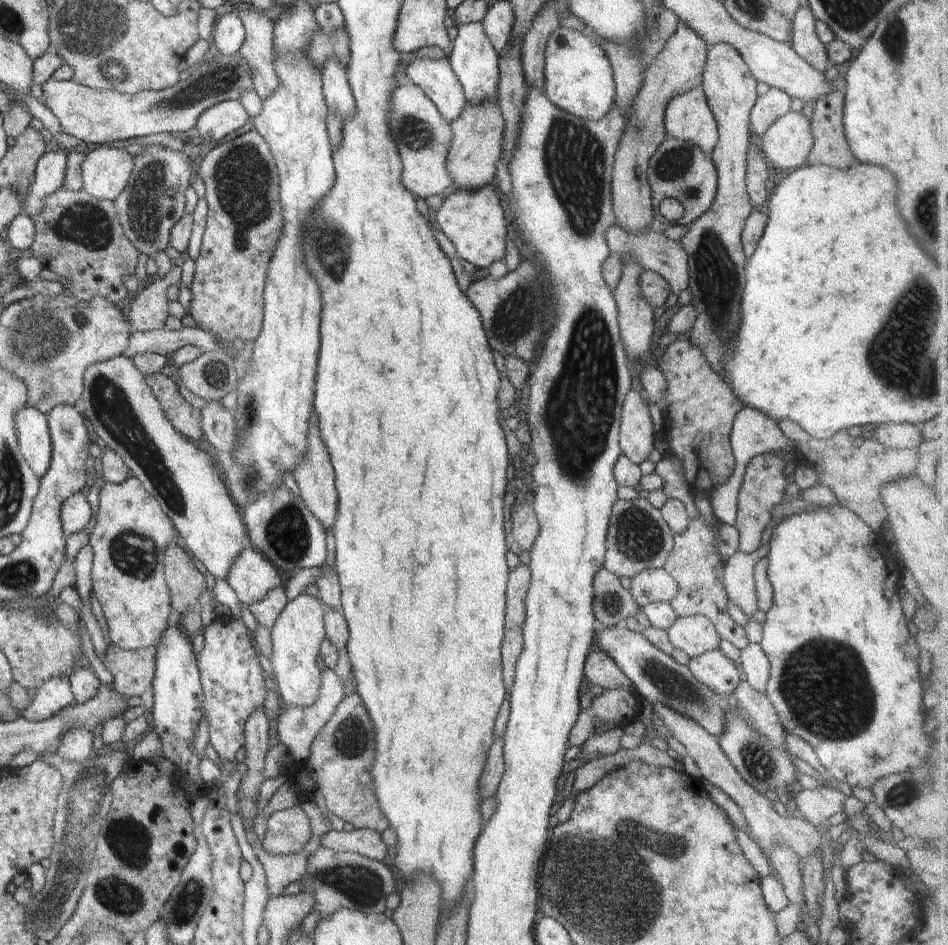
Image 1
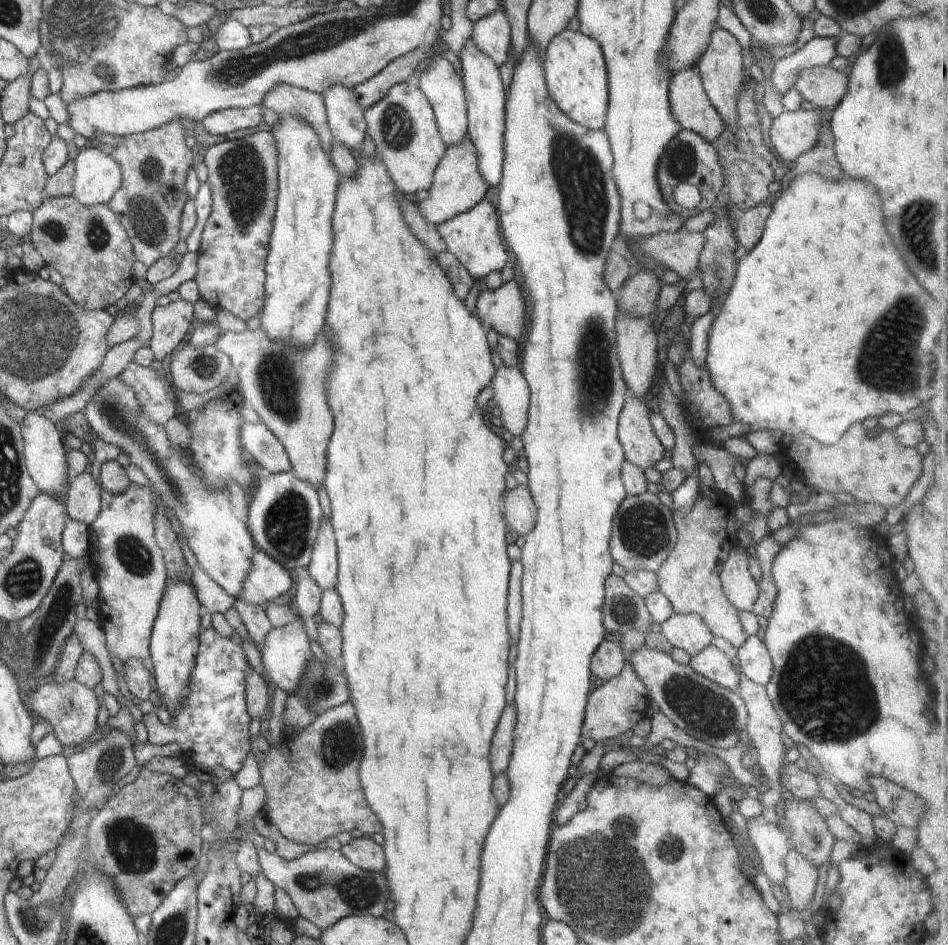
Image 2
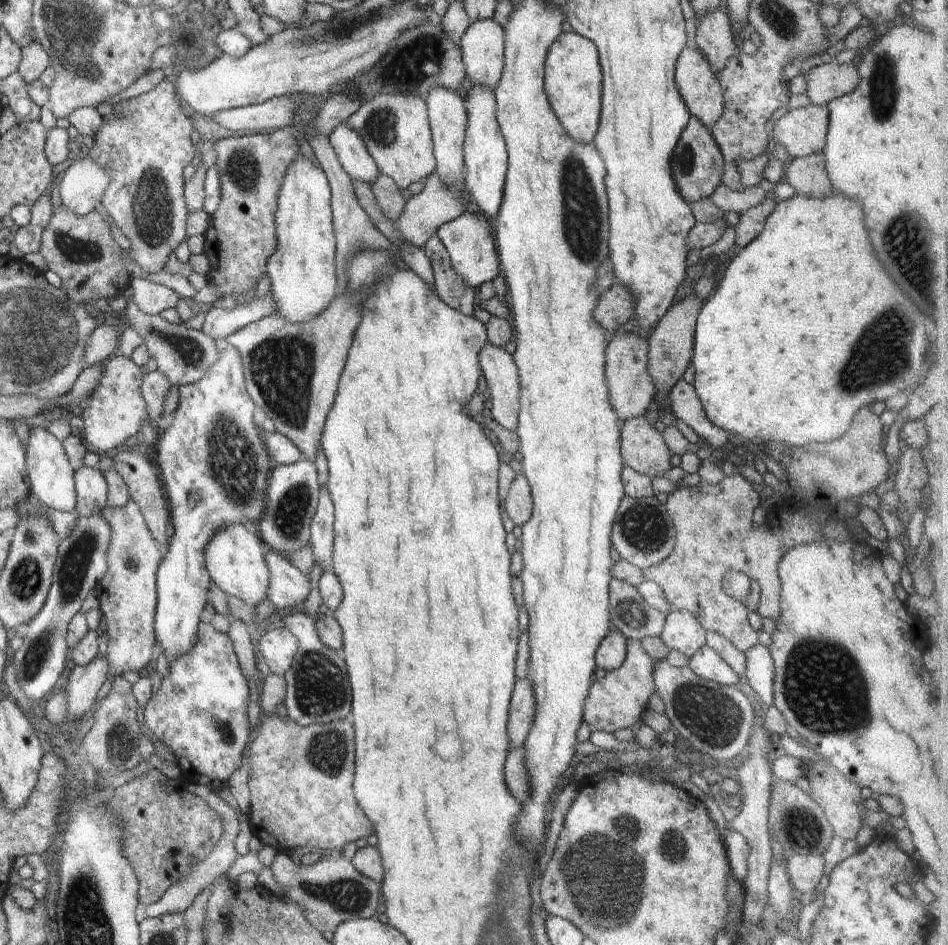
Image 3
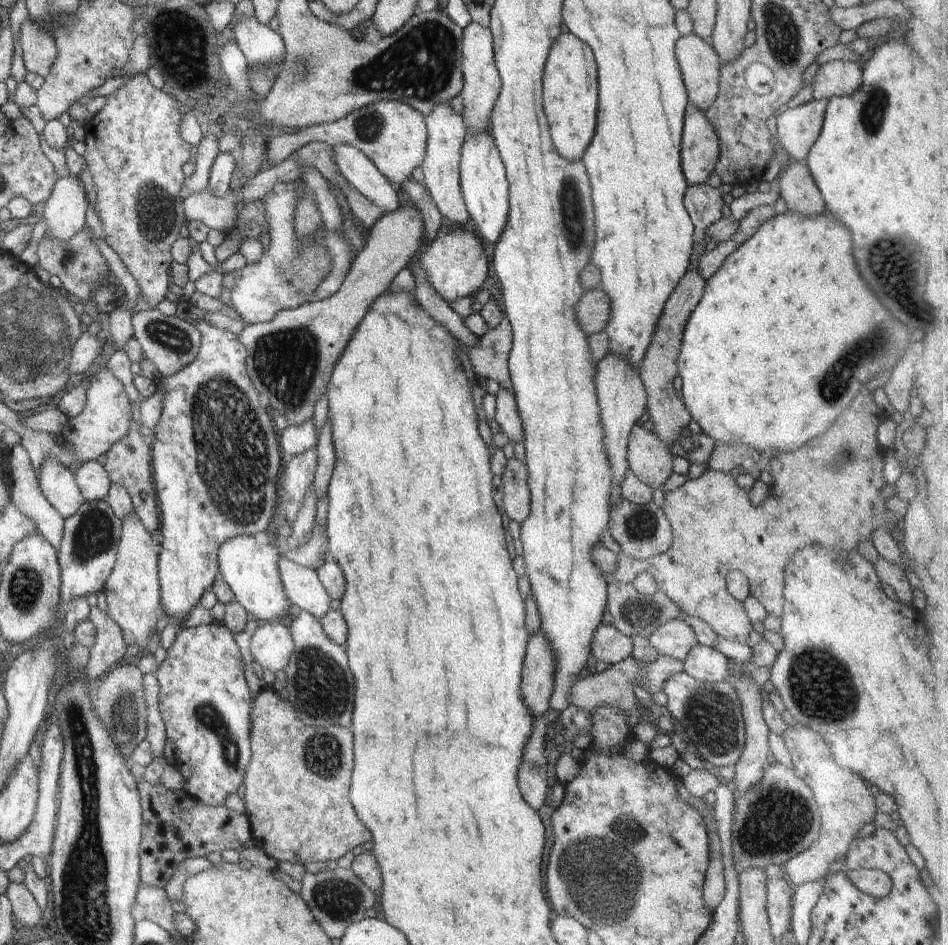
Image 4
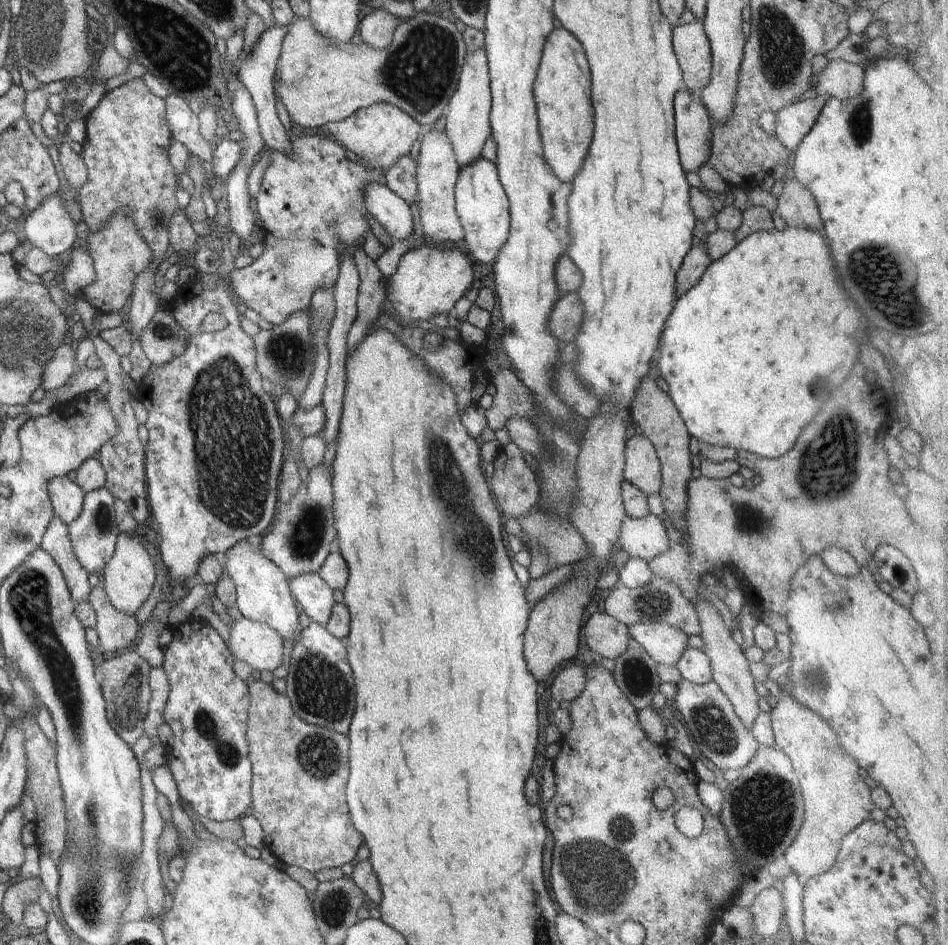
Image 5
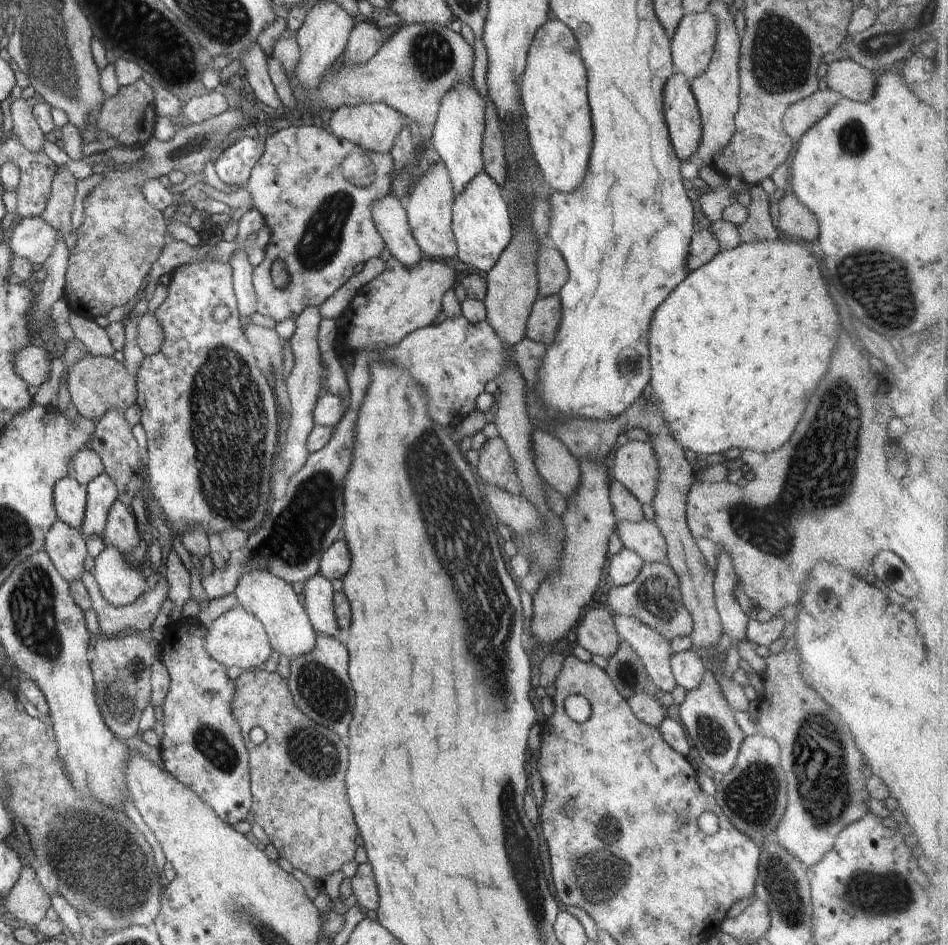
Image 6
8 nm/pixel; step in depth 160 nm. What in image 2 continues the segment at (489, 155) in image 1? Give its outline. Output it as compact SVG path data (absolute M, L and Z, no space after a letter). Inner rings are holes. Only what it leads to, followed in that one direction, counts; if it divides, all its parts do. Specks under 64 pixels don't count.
M466 137L459 143L448 145L445 155L438 163L433 174L433 183L429 188L429 196L419 201L419 211L422 216L438 226L441 222L452 218L454 215L466 212L475 207L486 196L487 182L483 179L478 168L476 147L471 138Z

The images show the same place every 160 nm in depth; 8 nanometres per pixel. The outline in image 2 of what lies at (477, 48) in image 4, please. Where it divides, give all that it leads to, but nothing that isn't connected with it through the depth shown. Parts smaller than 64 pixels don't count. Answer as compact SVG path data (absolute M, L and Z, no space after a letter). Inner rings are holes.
M496 9L492 14L474 23L471 39L499 67L508 60L511 48L511 24L506 12Z

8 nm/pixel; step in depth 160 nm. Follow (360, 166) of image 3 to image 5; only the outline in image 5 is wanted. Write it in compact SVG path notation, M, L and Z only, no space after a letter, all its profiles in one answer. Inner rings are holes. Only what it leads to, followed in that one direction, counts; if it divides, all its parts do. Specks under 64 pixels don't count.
M368 183L363 188L363 199L367 212L380 222L392 240L407 239L412 234L414 220L409 204L388 185Z

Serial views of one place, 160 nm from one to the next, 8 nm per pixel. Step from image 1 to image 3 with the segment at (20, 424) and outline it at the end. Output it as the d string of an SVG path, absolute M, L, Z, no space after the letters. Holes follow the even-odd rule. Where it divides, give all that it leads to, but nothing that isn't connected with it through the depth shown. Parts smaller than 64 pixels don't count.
M33 422L30 427L28 445L25 448L26 474L30 480L32 495L49 509L75 511L77 492L75 489L75 470L63 444L48 431L44 423Z

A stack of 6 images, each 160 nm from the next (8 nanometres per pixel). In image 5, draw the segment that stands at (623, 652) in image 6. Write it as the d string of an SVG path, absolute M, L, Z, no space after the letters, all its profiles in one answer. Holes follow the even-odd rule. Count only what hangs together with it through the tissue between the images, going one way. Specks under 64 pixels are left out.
M632 637L626 652L615 660L612 674L616 686L638 712L650 707L661 683L658 664Z

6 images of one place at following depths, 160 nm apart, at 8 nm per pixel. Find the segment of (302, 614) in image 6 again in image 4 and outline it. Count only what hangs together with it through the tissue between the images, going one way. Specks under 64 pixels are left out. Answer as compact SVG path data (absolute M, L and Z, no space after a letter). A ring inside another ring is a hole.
M240 535L228 539L220 545L217 552L220 576L228 584L238 601L255 620L280 621L287 616L288 606L294 608L286 598L278 570L278 559L281 547L262 544L254 535Z

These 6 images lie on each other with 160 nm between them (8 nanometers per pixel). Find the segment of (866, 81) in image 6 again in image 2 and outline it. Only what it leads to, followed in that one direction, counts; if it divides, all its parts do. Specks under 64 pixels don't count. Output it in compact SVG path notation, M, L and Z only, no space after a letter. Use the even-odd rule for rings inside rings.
M830 65L812 67L797 74L794 87L817 110L831 111L846 94L848 75Z

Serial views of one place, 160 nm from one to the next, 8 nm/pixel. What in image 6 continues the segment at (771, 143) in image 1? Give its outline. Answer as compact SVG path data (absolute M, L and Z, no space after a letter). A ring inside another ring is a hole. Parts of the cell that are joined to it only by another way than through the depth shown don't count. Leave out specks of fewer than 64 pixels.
M832 90L819 91L808 98L792 104L786 110L782 125L793 142L798 142L812 126L816 125L840 100L843 95Z

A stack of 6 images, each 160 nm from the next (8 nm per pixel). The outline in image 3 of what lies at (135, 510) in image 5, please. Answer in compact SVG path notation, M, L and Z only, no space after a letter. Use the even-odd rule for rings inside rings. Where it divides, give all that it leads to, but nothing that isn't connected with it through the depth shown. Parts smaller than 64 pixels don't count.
M121 448L115 451L112 457L115 462L112 469L116 470L124 479L129 490L129 496L140 507L151 535L156 541L160 542L162 546L168 546L169 540L166 535L166 528L168 528L168 520L170 519L168 502L158 472L153 468L148 458L146 458L142 449Z

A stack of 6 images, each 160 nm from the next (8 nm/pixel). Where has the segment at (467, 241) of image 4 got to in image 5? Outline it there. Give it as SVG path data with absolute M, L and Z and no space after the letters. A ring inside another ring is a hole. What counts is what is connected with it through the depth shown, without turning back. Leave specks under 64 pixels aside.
M427 242L420 247L409 250L398 263L396 272L386 279L385 289L389 300L394 304L398 316L404 324L418 320L429 320L432 315L444 313L449 315L456 302L465 296L465 292L474 282L472 259L456 248L440 246Z

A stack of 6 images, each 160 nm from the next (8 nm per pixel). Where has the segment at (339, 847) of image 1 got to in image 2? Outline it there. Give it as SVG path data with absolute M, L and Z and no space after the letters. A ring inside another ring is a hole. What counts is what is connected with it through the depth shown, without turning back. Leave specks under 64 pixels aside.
M360 836L353 838L348 844L339 849L342 854L358 868L367 871L384 870L384 852L382 848L372 840L372 837Z

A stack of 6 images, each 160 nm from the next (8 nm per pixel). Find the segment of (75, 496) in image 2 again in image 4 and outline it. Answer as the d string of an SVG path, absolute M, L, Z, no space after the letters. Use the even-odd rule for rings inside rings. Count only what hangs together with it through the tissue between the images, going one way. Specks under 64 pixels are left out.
M97 461L82 463L73 475L86 503L105 499L112 486L106 469Z

